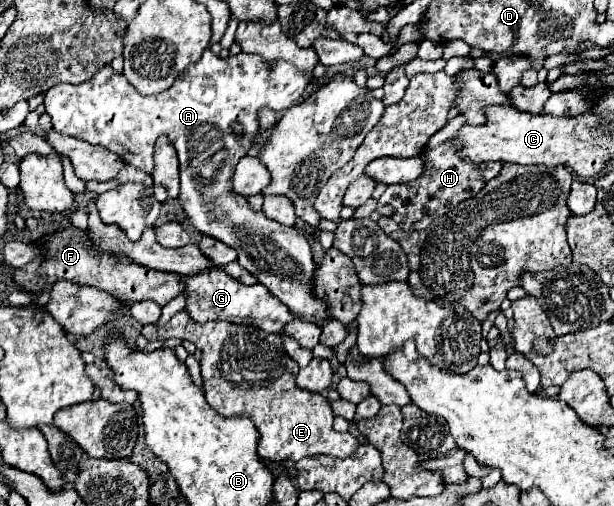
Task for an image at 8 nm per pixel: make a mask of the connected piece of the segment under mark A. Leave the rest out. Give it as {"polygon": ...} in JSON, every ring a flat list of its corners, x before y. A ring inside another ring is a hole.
{"polygon":[[205,50,201,60,187,66,173,86,161,94,143,96,123,74,103,66,83,84,53,86,47,90,43,104,57,132,103,146,121,156,123,162,149,174,153,170,153,144,161,134,167,134,177,148,181,164,179,204,195,230,235,248,237,262,287,304,291,312,323,326,329,314,325,298,313,294,315,262,307,238,297,228,283,226,253,210,245,196,227,198,233,194,231,176,235,164,247,156,257,136,257,112,261,108,283,112,295,106,313,80,311,74,297,70,285,60,267,64,257,54,237,54,223,60]]}

